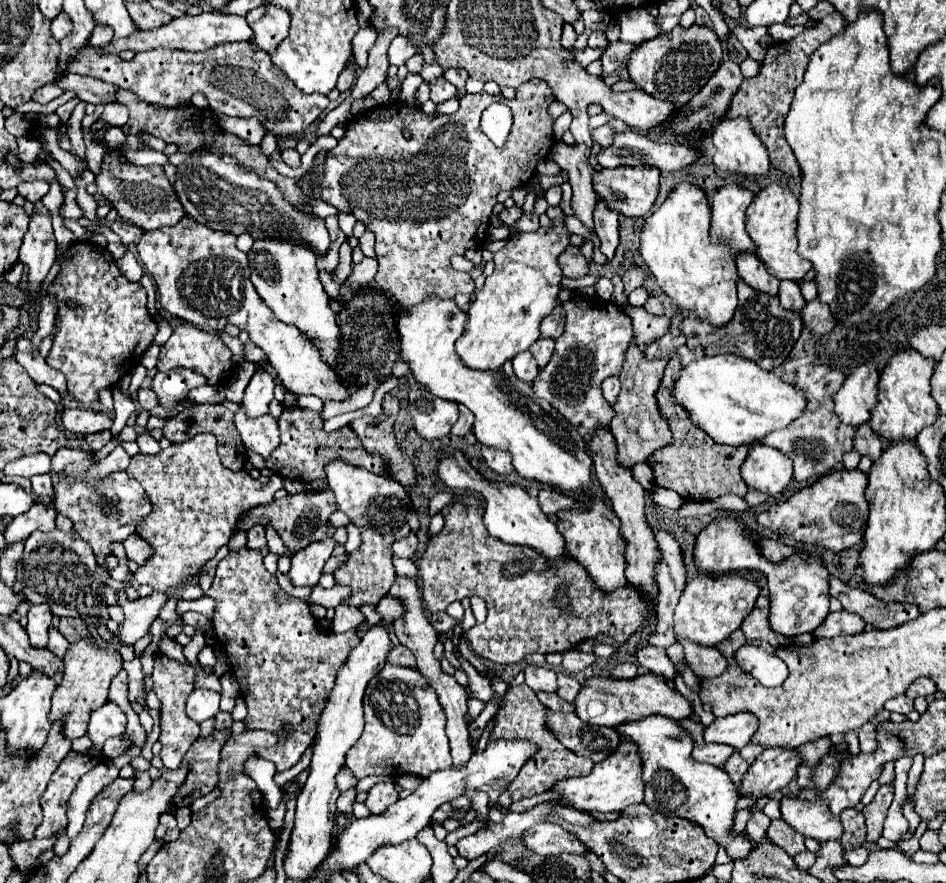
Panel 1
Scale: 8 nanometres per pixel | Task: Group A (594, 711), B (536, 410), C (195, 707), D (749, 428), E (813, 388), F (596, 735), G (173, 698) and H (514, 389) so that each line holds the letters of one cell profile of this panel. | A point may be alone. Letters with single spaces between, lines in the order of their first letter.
A
B H
C
D
E
F
G

